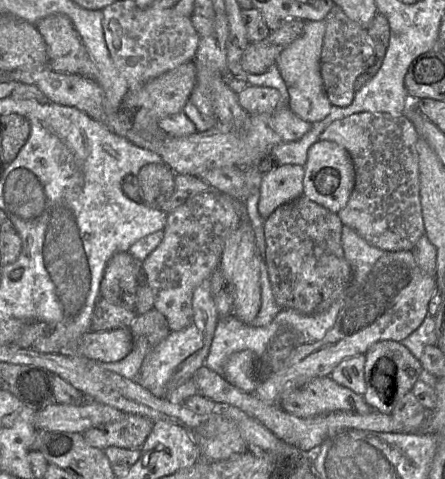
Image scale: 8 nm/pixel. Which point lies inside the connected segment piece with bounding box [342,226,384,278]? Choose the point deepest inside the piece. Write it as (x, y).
(361, 255)

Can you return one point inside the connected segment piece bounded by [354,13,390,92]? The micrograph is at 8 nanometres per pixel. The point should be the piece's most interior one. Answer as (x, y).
(379, 30)

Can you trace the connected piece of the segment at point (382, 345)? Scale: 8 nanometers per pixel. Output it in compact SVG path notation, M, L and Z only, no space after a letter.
M392 340L376 342L365 352L364 357L364 378L366 383L364 401L373 410L392 415L397 402L404 395L410 393L419 381L423 367L406 347Z

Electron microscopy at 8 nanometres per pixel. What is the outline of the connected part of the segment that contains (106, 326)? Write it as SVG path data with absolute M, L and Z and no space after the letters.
M99 297L93 310L91 331L104 332L118 328L128 328L136 315L135 309L114 305Z

